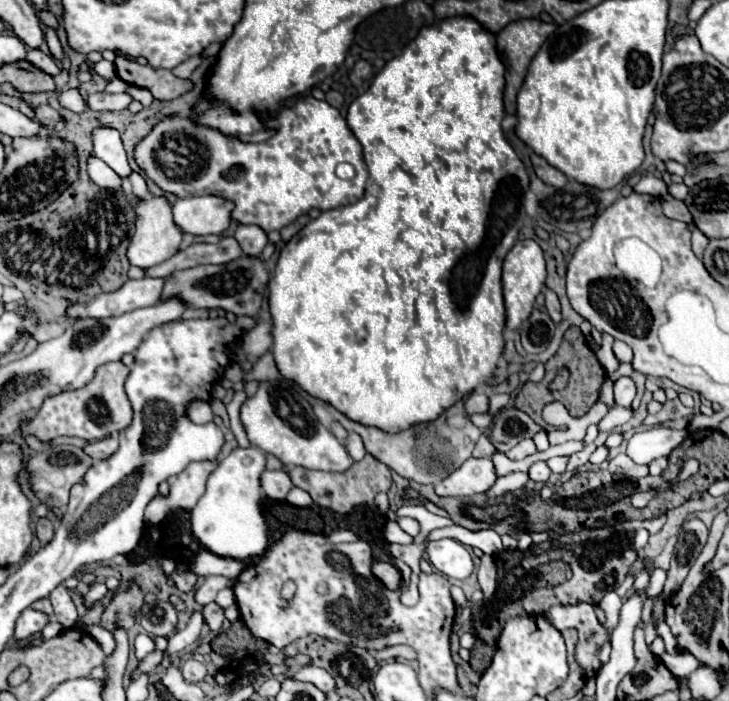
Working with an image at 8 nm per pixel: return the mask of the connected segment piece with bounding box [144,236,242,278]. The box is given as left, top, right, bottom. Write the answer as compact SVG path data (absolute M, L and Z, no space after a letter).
M228 236L228 238L222 238L220 244L206 244L206 242L192 244L186 250L176 252L164 264L158 264L158 266L146 270L144 276L166 278L174 270L186 270L186 268L194 268L200 264L228 264L240 256L242 256L240 244L236 242L236 238Z

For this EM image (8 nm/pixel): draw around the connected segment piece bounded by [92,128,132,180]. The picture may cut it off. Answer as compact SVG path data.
M98 128L98 130L94 130L92 138L94 138L96 156L102 162L106 162L122 180L128 180L132 170L128 166L128 158L122 148L120 134L114 128Z

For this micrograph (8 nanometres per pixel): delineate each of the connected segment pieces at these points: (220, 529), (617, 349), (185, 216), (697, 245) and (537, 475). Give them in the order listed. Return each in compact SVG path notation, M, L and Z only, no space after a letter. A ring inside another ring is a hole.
M234 448L224 460L218 462L216 470L210 474L206 492L192 508L190 526L194 536L210 552L246 560L252 556L262 556L268 548L268 528L260 510L260 500L264 498L260 488L260 474L266 466L266 454L260 448Z
M616 340L614 346L612 346L612 350L614 350L614 356L616 356L620 362L630 362L630 360L632 360L632 348L630 348L626 342Z
M188 196L178 198L172 206L174 224L192 236L222 234L230 226L234 204L218 196Z
M694 230L694 232L692 232L692 252L694 252L698 258L702 258L702 252L704 252L706 246L708 246L708 238L706 238L700 230Z
M536 462L536 464L532 464L530 466L530 470L528 470L528 476L534 480L534 482L542 482L542 484L548 484L548 480L550 480L550 468L546 466L546 462Z

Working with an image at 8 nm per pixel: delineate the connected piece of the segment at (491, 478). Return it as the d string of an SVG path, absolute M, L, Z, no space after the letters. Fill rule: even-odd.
M468 458L454 474L436 484L440 496L482 494L496 482L496 470L490 458Z

